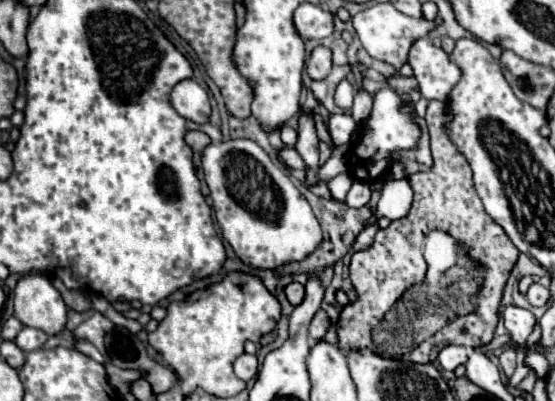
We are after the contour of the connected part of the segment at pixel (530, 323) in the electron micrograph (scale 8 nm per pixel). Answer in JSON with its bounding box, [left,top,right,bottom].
[502,306,536,344]

